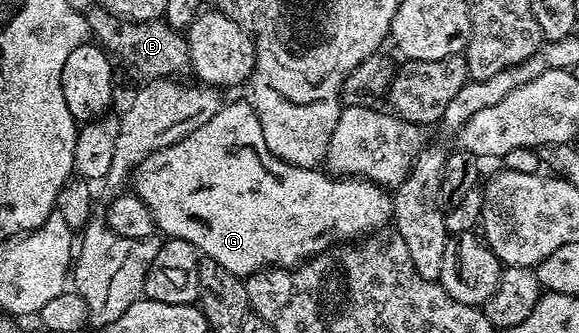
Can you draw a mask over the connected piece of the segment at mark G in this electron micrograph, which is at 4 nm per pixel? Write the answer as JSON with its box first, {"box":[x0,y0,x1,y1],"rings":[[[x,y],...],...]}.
{"box":[132,101,394,276],"rings":[[[227,101],[208,124],[176,144],[152,152],[137,166],[132,190],[148,204],[155,227],[161,233],[163,230],[163,235],[192,243],[205,257],[239,276],[267,268],[293,268],[343,240],[357,239],[357,234],[381,231],[394,212],[391,195],[373,182],[361,177],[321,174],[321,169],[293,166],[275,158],[268,144],[264,144],[258,114],[249,101]]]}

